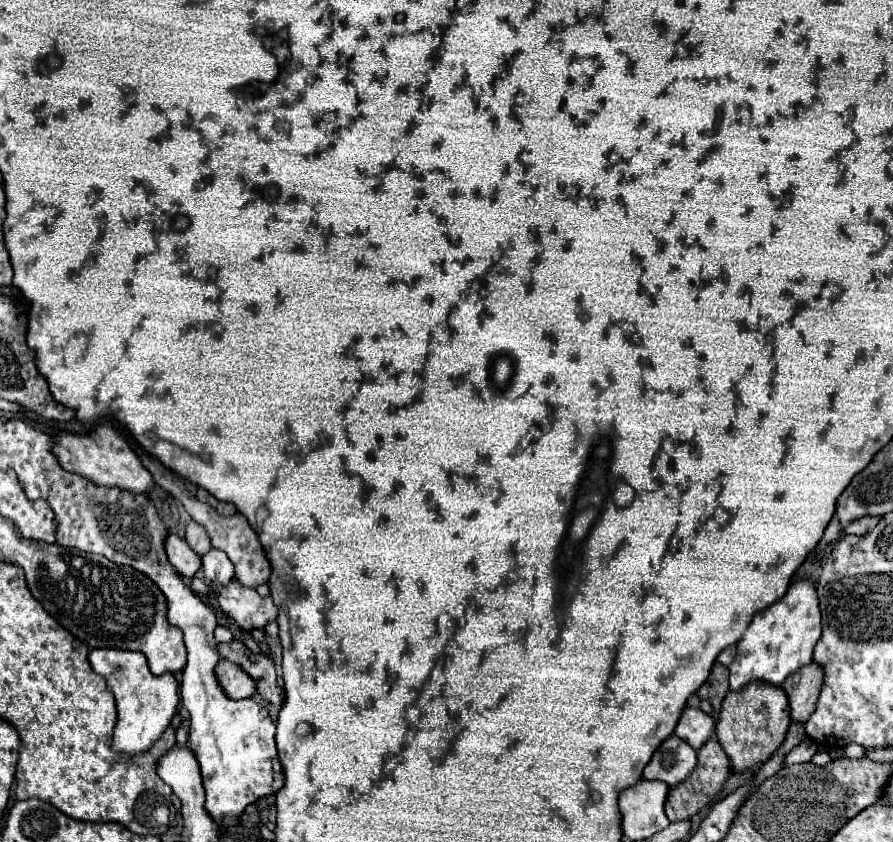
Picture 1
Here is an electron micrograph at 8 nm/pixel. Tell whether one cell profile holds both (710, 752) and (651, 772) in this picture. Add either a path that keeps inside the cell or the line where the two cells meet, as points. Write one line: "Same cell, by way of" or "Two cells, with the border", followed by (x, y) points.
Two cells, with the border (671, 787), (677, 786), (692, 774), (693, 769), (697, 766), (697, 751)

